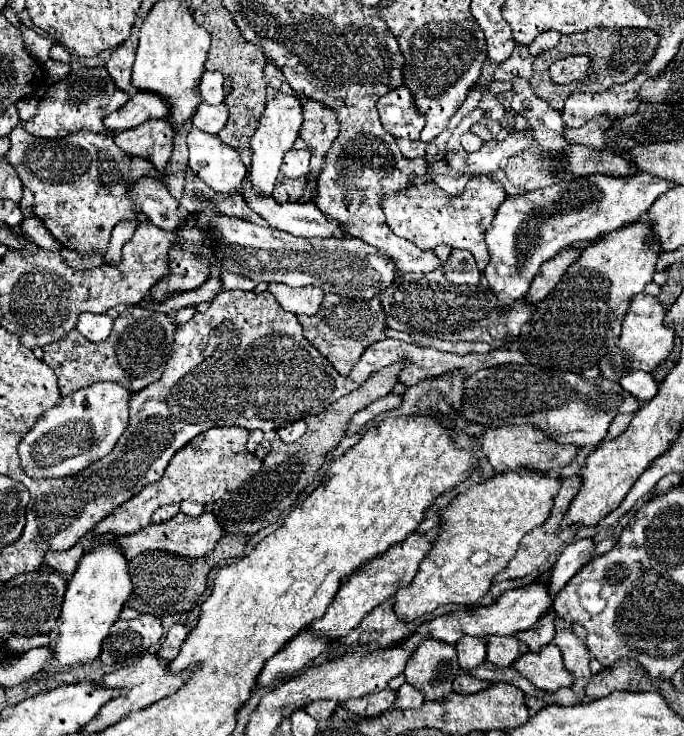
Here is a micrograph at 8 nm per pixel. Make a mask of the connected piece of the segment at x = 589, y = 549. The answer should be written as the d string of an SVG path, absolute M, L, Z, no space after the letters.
M576 539L566 545L566 549L560 553L558 561L552 567L552 575L548 579L550 593L556 595L594 555L596 541L594 539Z

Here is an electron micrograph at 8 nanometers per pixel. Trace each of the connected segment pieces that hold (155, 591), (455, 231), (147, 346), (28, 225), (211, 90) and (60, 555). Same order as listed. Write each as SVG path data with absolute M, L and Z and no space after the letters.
M224 535L208 555L202 555L198 559L182 557L168 551L150 551L134 557L128 563L134 585L132 595L128 599L128 607L136 609L138 613L150 613L154 617L164 617L170 613L182 613L194 609L206 591L210 569L234 557L242 557L244 545L246 545L246 535Z
M476 175L468 181L462 195L448 195L436 183L420 183L406 187L404 191L396 191L396 195L384 195L380 205L386 213L386 223L392 229L402 229L404 239L412 241L420 249L434 249L436 245L468 249L482 271L490 261L484 243L484 231L492 223L496 207L500 207L504 199L506 191L502 183L492 181L488 175Z
M140 305L126 307L118 319L114 319L114 329L106 341L90 343L76 329L72 329L60 341L44 347L44 363L56 373L62 395L70 395L98 381L112 381L130 393L138 393L162 377L172 353L174 331L176 325L168 315Z
M32 215L32 219L24 219L20 223L20 233L18 233L22 239L28 239L32 243L36 243L38 247L42 249L48 249L48 251L60 251L62 245L56 243L56 239L52 237L52 233L44 227L44 223L40 223L38 217Z
M206 71L200 81L202 101L208 105L220 105L224 101L222 83L224 83L224 75L220 75L220 71Z
M78 543L76 547L70 547L68 551L46 551L46 557L44 557L44 563L52 569L56 569L58 573L64 573L64 575L72 575L78 567L78 561L84 553L84 547Z

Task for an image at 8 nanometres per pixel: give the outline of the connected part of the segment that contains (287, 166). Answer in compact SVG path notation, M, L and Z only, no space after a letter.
M290 149L280 167L280 177L298 179L298 177L306 177L308 171L310 171L310 151L308 149L302 149L302 151Z

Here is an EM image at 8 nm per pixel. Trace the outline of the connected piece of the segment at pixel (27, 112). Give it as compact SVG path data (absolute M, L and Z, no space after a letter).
M34 97L20 99L20 103L16 103L16 107L18 107L22 119L32 119L34 117L34 111L36 111L36 99Z

